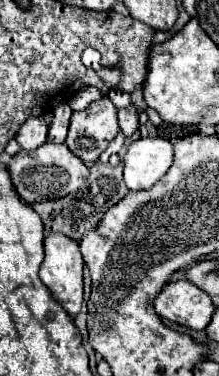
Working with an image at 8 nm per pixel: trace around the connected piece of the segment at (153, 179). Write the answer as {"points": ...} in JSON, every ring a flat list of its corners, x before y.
{"points":[[161,137,133,141,123,157,123,179,131,191,155,185,173,163,173,145]]}

